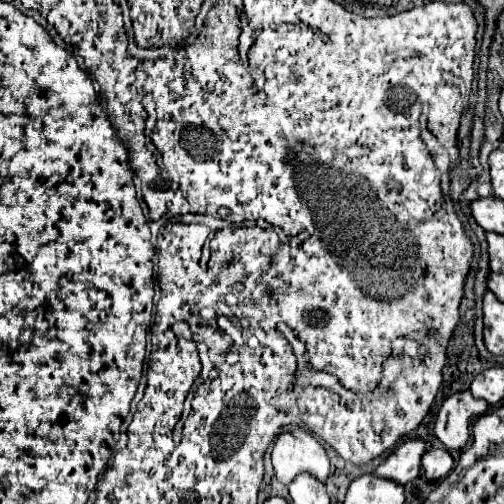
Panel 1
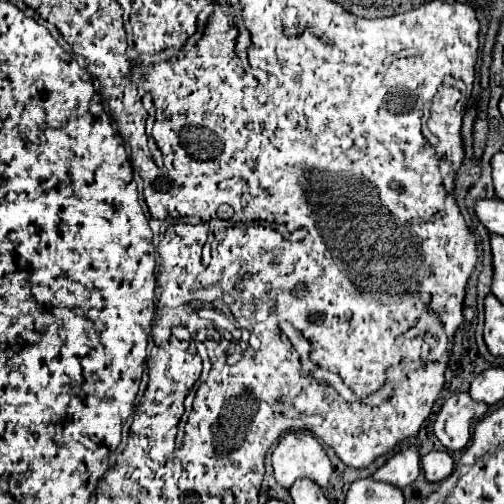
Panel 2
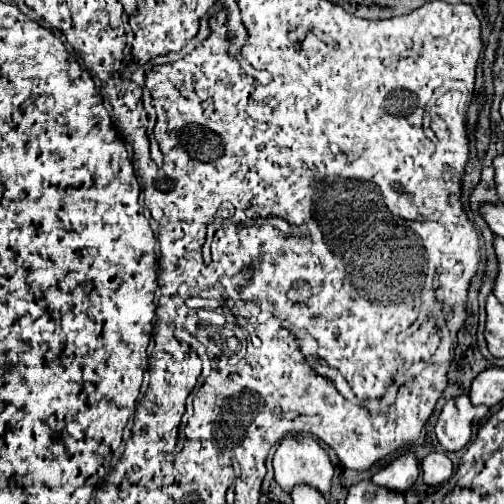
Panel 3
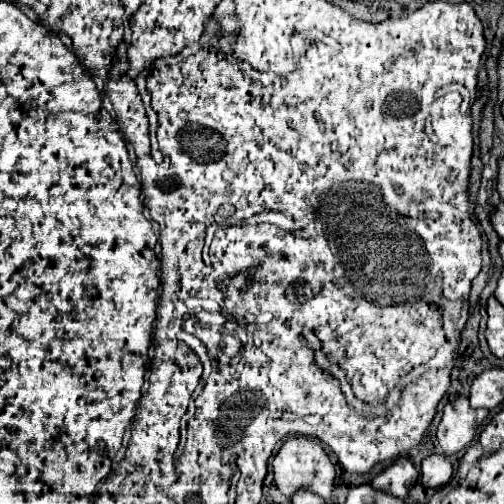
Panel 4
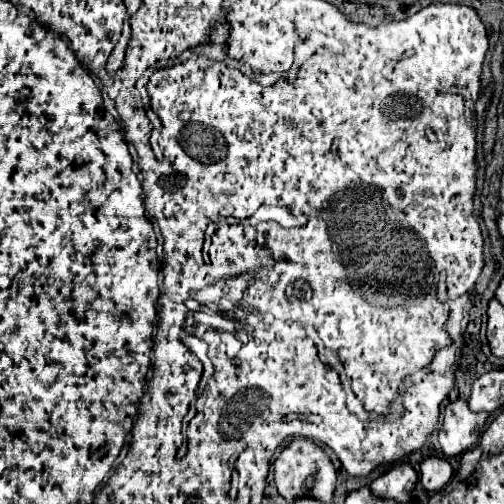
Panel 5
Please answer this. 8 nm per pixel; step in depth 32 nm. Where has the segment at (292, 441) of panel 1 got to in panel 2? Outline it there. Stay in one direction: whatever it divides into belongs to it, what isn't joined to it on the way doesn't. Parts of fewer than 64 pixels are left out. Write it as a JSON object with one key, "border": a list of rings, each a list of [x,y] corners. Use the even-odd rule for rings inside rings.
{"border":[[[292,432],[280,438],[276,450],[272,452],[274,478],[284,488],[290,488],[300,476],[328,488],[332,466],[326,450],[320,442],[306,432]]]}

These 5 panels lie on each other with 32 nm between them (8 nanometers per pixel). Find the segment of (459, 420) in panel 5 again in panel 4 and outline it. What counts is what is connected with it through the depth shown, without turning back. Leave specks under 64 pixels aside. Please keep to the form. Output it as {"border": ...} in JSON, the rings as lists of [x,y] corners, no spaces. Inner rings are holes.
{"border":[[[458,396],[444,406],[444,416],[438,426],[438,442],[444,454],[458,454],[466,450],[484,426],[488,410],[474,410],[468,398]]]}

